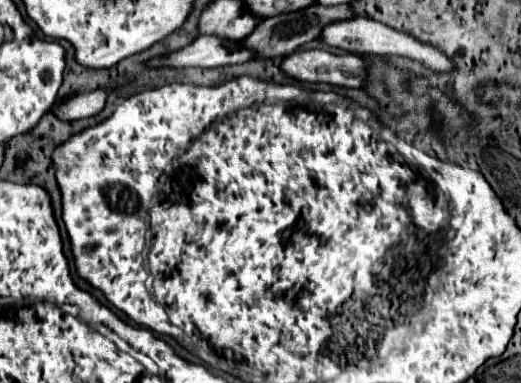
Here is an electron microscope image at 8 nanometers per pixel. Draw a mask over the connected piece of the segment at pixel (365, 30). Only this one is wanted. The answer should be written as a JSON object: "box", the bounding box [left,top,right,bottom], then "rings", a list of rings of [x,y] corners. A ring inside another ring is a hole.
{"box":[317,16,453,72],"rings":[[[355,16],[355,18],[349,18],[349,20],[337,20],[337,22],[327,24],[321,30],[321,36],[317,40],[321,44],[335,46],[335,48],[341,48],[341,50],[347,50],[347,52],[373,54],[373,56],[405,56],[405,58],[423,62],[427,68],[433,68],[435,72],[443,72],[443,70],[449,70],[453,66],[441,52],[437,52],[437,48],[433,48],[429,44],[421,44],[419,40],[415,40],[409,34],[397,32],[397,30],[377,22],[377,20],[369,20],[369,18],[361,18],[361,16]]]}

